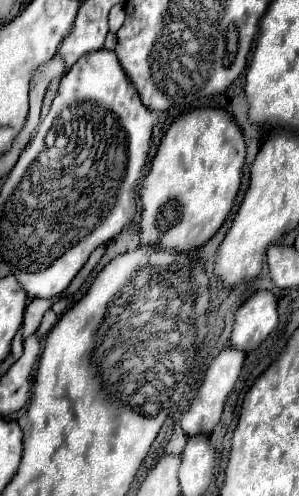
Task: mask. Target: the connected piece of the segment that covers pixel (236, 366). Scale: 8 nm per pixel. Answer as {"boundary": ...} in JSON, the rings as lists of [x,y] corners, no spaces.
{"boundary":[[[225,348],[221,350],[211,366],[207,368],[205,372],[205,378],[203,378],[203,384],[195,396],[195,400],[191,402],[187,414],[183,416],[181,420],[181,428],[185,430],[187,436],[195,436],[195,434],[211,434],[213,428],[217,426],[221,414],[223,414],[223,406],[225,406],[225,400],[229,396],[229,392],[233,390],[239,374],[241,374],[241,368],[243,368],[243,360],[245,360],[245,352],[237,350],[237,348]]]}

